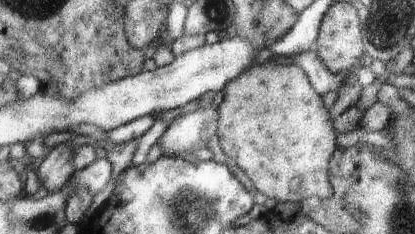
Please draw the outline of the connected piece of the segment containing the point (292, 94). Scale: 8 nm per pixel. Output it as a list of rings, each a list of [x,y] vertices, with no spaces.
[[[274,59],[249,70],[251,72],[243,72],[233,82],[226,84],[215,106],[216,137],[223,152],[230,162],[237,164],[251,178],[257,192],[263,192],[263,198],[275,198],[278,202],[301,202],[310,196],[322,200],[331,198],[334,189],[330,178],[327,178],[330,176],[327,174],[327,164],[337,148],[337,134],[321,96],[309,84],[307,72],[299,65],[277,64]]]

